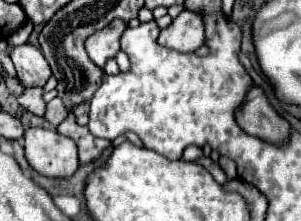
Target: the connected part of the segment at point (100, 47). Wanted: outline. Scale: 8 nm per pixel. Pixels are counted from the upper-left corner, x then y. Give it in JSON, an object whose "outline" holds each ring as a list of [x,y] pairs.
{"outline":[[[117,20],[87,38],[85,50],[87,50],[89,58],[95,62],[95,66],[103,68],[109,58],[115,58],[115,54],[119,52],[119,38],[125,28],[127,28],[127,24]]]}

